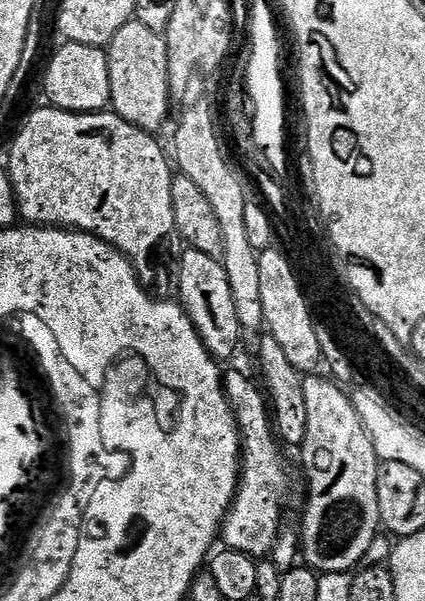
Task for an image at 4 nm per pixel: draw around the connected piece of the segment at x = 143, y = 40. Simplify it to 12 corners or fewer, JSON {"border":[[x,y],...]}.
{"border":[[130,19],[107,45],[112,110],[150,133],[169,115],[165,36]]}

